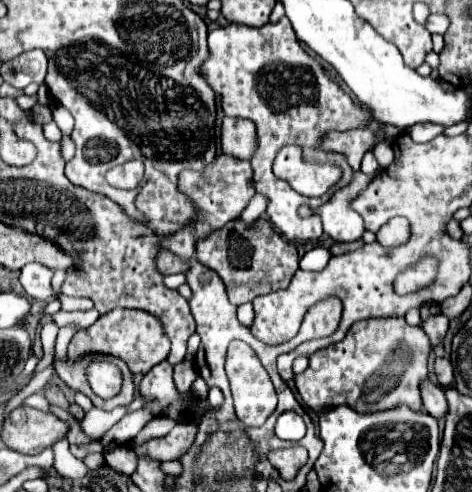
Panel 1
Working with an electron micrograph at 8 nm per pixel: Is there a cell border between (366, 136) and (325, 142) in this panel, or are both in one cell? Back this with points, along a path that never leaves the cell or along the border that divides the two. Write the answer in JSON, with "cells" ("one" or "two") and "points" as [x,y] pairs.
{"cells":"one","points":[[364,135]]}

